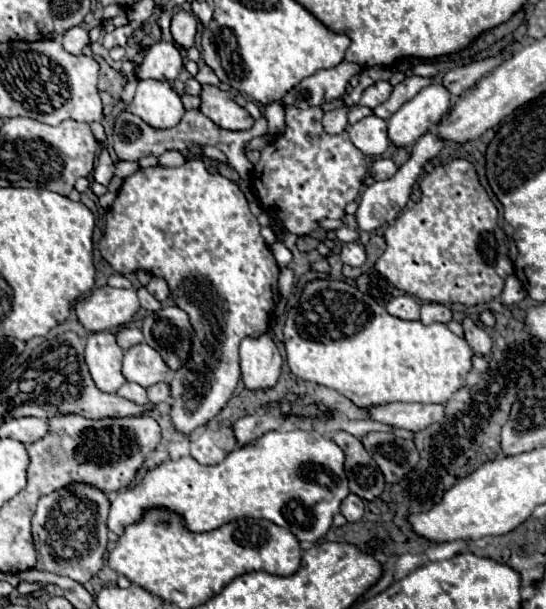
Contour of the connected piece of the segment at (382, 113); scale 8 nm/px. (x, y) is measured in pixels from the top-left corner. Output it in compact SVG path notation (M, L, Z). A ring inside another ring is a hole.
M415 75L407 77L403 83L399 83L399 85L393 87L391 97L383 105L379 105L379 107L373 109L373 115L381 117L381 119L389 119L405 101L409 101L411 97L415 97L429 83L431 83L431 79L425 79L425 77L415 77Z

